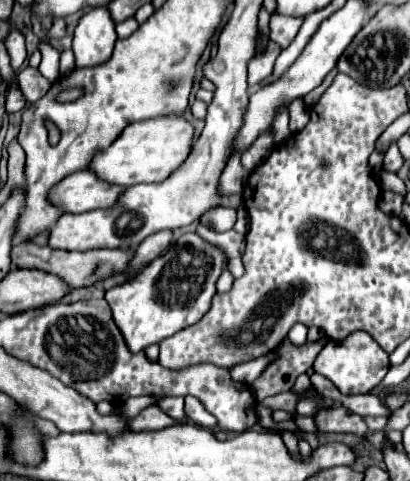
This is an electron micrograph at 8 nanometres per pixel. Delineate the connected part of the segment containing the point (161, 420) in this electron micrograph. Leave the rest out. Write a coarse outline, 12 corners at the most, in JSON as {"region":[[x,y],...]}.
{"region":[[156,404],[128,424],[134,432],[154,432],[186,420],[166,416]]}

